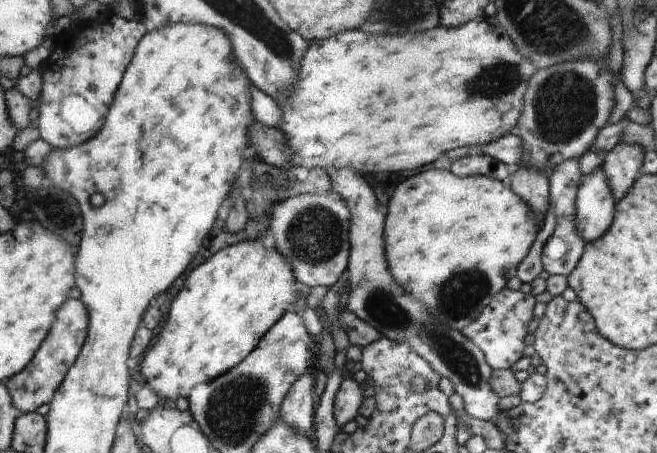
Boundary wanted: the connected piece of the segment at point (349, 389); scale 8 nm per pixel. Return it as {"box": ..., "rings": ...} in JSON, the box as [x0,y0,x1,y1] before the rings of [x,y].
{"box":[334,378,364,429],"rings":[[[353,378],[344,379],[335,394],[334,416],[337,425],[342,429],[346,422],[356,418],[362,406],[364,396],[363,387]]]}

